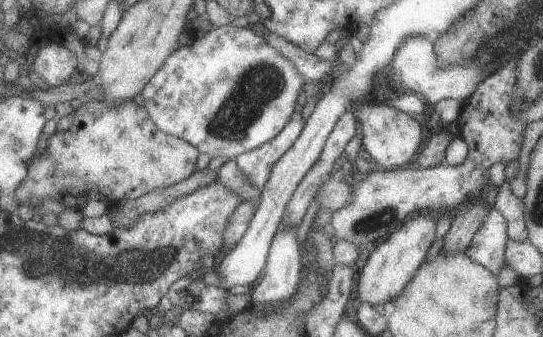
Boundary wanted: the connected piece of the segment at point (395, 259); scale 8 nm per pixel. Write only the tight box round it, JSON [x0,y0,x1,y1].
[355,213,437,305]

